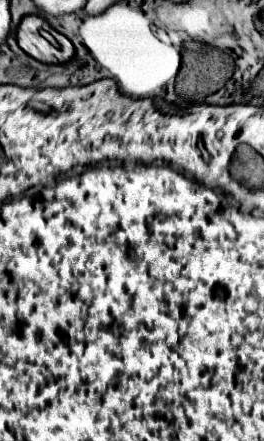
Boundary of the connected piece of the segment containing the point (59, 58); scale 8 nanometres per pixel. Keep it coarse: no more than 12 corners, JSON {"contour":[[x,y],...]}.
{"contour":[[25,16],[17,28],[17,44],[39,62],[65,64],[73,44],[51,46],[41,30],[53,32],[41,16]]}

